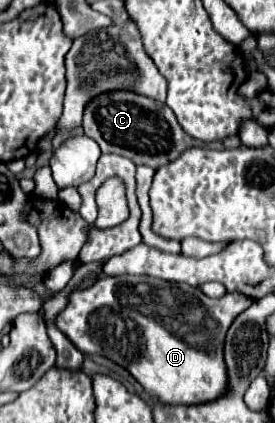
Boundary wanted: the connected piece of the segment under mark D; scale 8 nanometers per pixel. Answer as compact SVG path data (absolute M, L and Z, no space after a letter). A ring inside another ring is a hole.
M144 275L100 277L92 287L68 295L66 307L56 315L54 325L74 343L84 355L104 355L124 367L150 395L162 405L200 405L228 393L228 371L224 365L224 335L234 317L252 305L252 299L242 293L226 293L220 299L206 297L198 287L170 283ZM156 315L180 315L180 333L170 331L166 319Z

